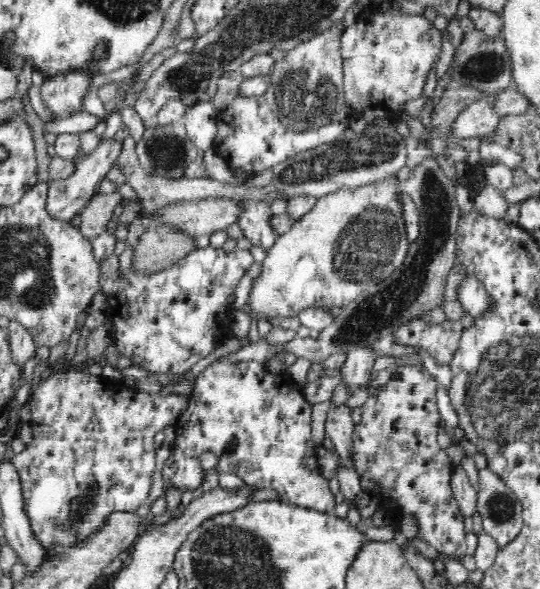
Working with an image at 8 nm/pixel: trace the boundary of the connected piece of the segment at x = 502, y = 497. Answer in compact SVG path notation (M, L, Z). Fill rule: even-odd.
M488 467L479 470L476 503L483 514L483 527L501 543L501 547L519 533L523 525L522 503Z

